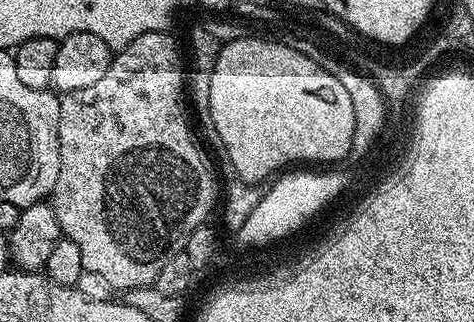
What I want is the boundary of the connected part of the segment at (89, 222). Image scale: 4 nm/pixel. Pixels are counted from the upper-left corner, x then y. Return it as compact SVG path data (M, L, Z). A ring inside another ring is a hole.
M156 30L139 36L131 44L116 51L112 55L107 72L91 88L79 88L70 94L61 94L61 107L57 131L59 132L59 180L55 180L55 188L51 195L51 205L59 220L62 235L70 238L79 248L79 256L83 256L83 268L87 272L95 272L103 276L114 291L126 292L140 286L150 286L159 276L163 264L171 260L171 256L182 253L191 236L200 226L206 225L207 217L213 210L213 197L219 194L219 186L213 183L213 174L209 171L209 162L203 151L197 147L193 139L193 130L189 127L189 118L185 115L187 106L187 70L181 67L181 54L175 43L169 39L168 33Z

